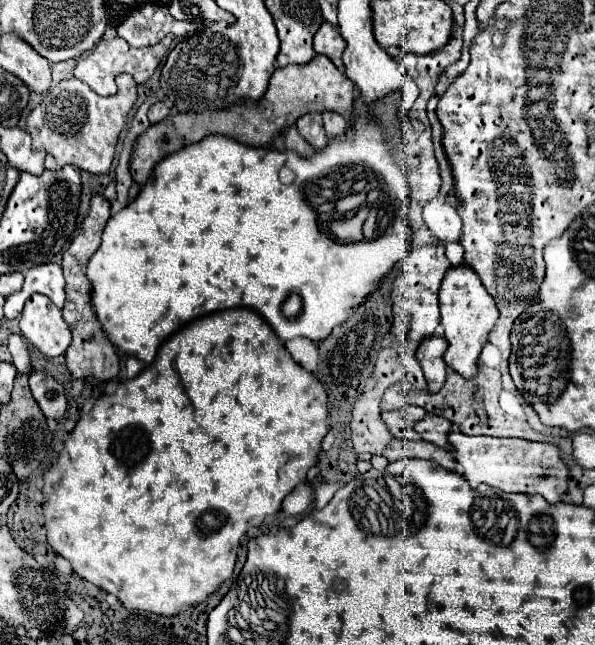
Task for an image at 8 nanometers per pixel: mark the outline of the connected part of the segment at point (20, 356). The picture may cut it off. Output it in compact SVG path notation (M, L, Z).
M18 334L10 335L8 349L13 355L13 363L17 367L19 375L29 375L31 373L31 365L27 341Z

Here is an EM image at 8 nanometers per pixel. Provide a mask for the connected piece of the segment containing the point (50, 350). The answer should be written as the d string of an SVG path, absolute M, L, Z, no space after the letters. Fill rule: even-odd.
M39 293L25 303L19 327L23 337L47 357L63 355L71 343L71 333L61 317L61 309Z

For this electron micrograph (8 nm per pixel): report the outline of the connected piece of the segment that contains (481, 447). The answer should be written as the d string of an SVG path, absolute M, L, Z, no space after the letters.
M461 431L449 433L449 443L453 445L455 459L463 469L463 477L475 489L481 483L487 483L495 489L509 493L527 493L527 495L543 495L551 505L559 503L569 489L569 467L561 457L561 449L553 443L525 441L517 437L469 437Z

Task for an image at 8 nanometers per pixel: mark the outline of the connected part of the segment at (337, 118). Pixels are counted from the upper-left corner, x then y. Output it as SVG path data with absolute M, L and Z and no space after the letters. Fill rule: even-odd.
M325 111L325 113L323 113L323 123L325 123L325 131L327 131L327 137L329 137L329 139L335 139L335 137L343 137L343 135L345 135L347 123L345 123L343 115Z

